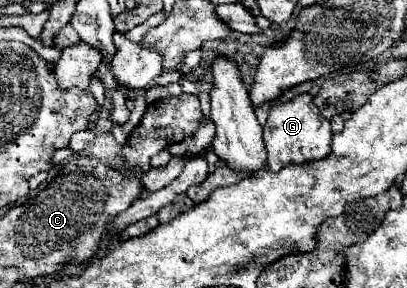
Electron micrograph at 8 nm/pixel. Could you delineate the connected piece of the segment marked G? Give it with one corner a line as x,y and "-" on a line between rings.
299,94
289,102
283,104
275,104
269,110
269,120
263,128
263,140
265,140
265,148
267,148
267,166
271,172
279,172
283,166
291,164
291,162
309,162
309,160
319,160
325,158
331,150
331,126
329,120
323,118
323,114
319,114
319,110
315,110
315,102
311,102
311,94

